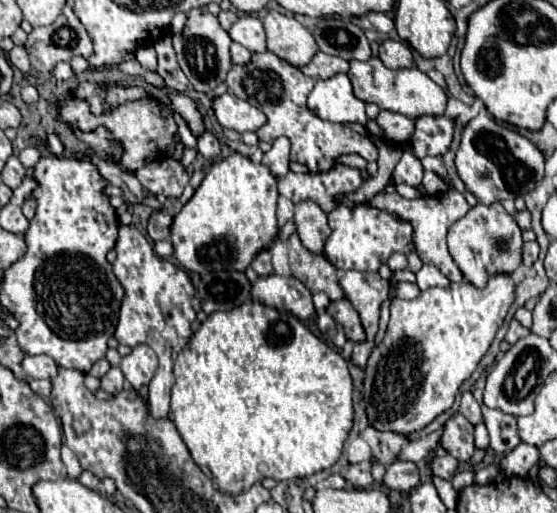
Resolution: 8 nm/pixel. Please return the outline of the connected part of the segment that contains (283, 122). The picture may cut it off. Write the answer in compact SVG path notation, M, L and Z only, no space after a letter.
M271 51L255 53L247 65L233 65L227 75L227 87L231 89L233 95L237 95L243 101L249 101L251 105L255 105L257 109L261 109L267 115L267 125L257 131L259 141L273 143L277 137L287 137L291 141L291 159L305 165L309 171L329 171L331 165L335 163L335 159L339 155L347 155L347 153L357 153L365 161L377 161L377 147L375 147L371 135L367 133L367 129L359 123L331 123L331 121L323 121L317 115L313 115L307 109L307 95L315 87L315 81L311 77L303 75L297 67L279 59Z

